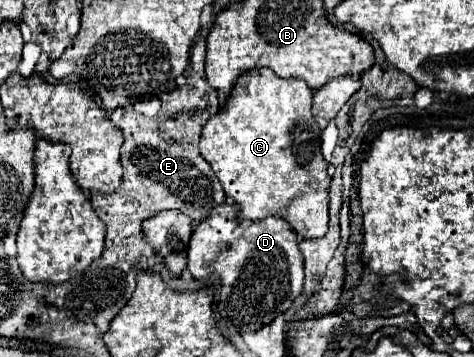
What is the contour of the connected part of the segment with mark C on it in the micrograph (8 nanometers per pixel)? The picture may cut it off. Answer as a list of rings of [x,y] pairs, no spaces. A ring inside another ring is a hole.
[[[254,68],[238,78],[224,110],[206,122],[200,138],[200,154],[216,172],[226,196],[240,206],[242,216],[248,220],[280,216],[302,240],[322,238],[328,228],[328,162],[320,152],[320,128],[312,118],[310,106],[312,90],[304,80],[284,80],[268,68]]]

